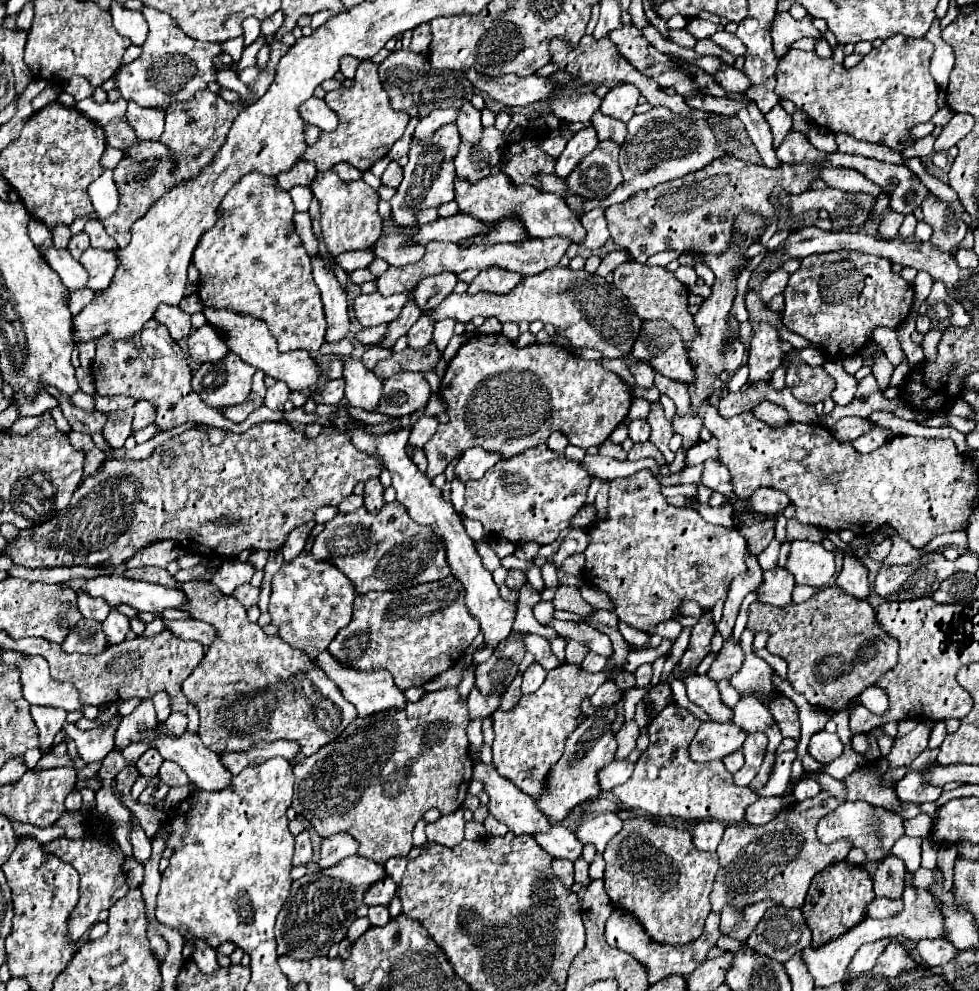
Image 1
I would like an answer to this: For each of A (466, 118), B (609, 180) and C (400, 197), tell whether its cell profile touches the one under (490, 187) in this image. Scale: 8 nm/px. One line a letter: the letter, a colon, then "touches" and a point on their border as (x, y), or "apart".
A: apart
B: touches (553, 193)
C: touches (453, 187)

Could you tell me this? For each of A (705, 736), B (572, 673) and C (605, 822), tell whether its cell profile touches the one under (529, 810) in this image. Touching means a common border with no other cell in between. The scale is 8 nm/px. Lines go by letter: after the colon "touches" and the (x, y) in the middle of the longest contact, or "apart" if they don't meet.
A: apart
B: touches (512, 782)
C: apart

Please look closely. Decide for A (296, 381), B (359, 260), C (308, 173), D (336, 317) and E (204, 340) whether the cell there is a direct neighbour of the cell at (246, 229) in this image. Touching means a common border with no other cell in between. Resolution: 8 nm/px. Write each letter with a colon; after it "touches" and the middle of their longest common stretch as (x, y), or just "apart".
A: touches (261, 321)
B: apart
C: touches (280, 186)
D: touches (320, 297)
E: apart

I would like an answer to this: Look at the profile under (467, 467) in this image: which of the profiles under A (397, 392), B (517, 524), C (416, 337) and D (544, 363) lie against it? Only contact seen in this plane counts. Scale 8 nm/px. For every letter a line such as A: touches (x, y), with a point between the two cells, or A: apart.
A: apart
B: touches (484, 473)
C: apart
D: touches (484, 450)

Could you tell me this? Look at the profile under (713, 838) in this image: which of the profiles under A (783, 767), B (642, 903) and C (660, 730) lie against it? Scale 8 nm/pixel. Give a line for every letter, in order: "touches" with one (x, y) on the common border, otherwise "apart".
A: apart
B: touches (697, 846)
C: touches (712, 819)

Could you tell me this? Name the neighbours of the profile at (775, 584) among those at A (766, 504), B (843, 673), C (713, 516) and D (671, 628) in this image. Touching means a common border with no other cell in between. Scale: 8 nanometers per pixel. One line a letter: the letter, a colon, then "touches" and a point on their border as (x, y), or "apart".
A: apart
B: touches (773, 605)
C: apart
D: apart

